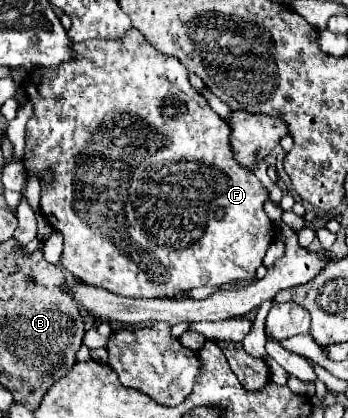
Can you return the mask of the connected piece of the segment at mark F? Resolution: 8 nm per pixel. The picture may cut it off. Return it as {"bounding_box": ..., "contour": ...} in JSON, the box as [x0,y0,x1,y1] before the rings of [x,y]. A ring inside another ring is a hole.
{"bounding_box":[24,30,276,298],"contour":[[[130,30],[124,40],[92,40],[80,42],[72,48],[76,52],[72,62],[30,70],[34,74],[26,76],[24,80],[26,96],[34,104],[34,114],[26,124],[24,166],[32,168],[38,178],[46,168],[54,170],[54,186],[44,190],[40,208],[52,228],[64,236],[60,264],[80,282],[104,286],[108,292],[116,292],[128,298],[178,298],[188,290],[206,284],[222,286],[238,280],[254,280],[256,268],[262,264],[268,246],[276,238],[276,226],[264,214],[264,200],[268,198],[268,190],[248,168],[238,166],[230,146],[230,126],[208,106],[204,96],[192,88],[188,72],[180,60],[152,50],[152,46],[138,30]]]}

